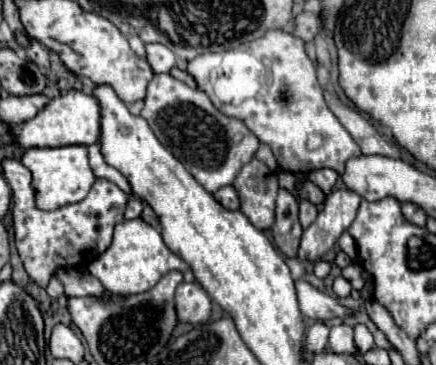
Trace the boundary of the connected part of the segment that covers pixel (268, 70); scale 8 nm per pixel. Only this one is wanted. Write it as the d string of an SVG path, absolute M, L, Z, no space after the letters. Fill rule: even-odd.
M267 30L259 40L241 44L235 50L215 52L207 56L197 56L189 62L187 70L195 76L199 88L207 92L211 102L225 116L245 122L245 126L271 148L277 164L283 172L309 174L319 168L331 168L339 174L345 172L345 162L361 154L351 134L339 124L333 112L323 100L323 88L319 86L313 62L305 54L305 42L283 30Z

